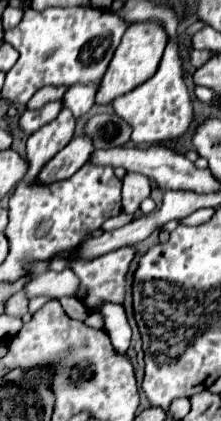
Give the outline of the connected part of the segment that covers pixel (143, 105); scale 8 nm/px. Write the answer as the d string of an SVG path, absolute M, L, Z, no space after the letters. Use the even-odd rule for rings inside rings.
M177 37L169 39L157 73L129 93L117 97L113 101L113 109L133 127L133 143L137 145L159 145L165 141L175 141L189 131L193 121L193 101L183 81L183 59L179 55Z

